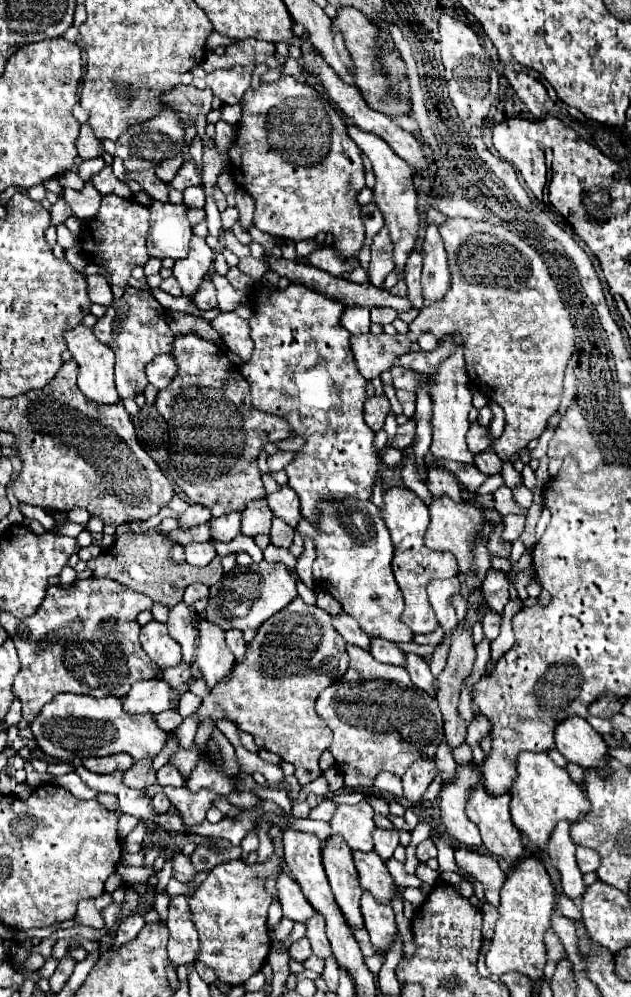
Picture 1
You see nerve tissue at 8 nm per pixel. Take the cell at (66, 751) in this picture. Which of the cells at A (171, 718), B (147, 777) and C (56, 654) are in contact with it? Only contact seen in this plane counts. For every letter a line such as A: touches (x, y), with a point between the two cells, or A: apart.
A: touches (160, 725)
B: touches (143, 760)
C: touches (75, 692)

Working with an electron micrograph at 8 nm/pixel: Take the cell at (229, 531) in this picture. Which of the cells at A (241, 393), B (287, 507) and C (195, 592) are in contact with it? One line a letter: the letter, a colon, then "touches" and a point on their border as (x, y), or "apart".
A: touches (226, 513)
B: apart
C: apart

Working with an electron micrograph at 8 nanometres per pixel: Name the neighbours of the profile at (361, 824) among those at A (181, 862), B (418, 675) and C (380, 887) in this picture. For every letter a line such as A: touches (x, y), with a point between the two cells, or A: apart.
A: apart
B: apart
C: touches (363, 851)

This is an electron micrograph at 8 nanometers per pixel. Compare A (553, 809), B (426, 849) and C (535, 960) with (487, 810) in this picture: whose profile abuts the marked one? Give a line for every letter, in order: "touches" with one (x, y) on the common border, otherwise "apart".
A: touches (511, 817)
B: apart
C: touches (519, 858)

